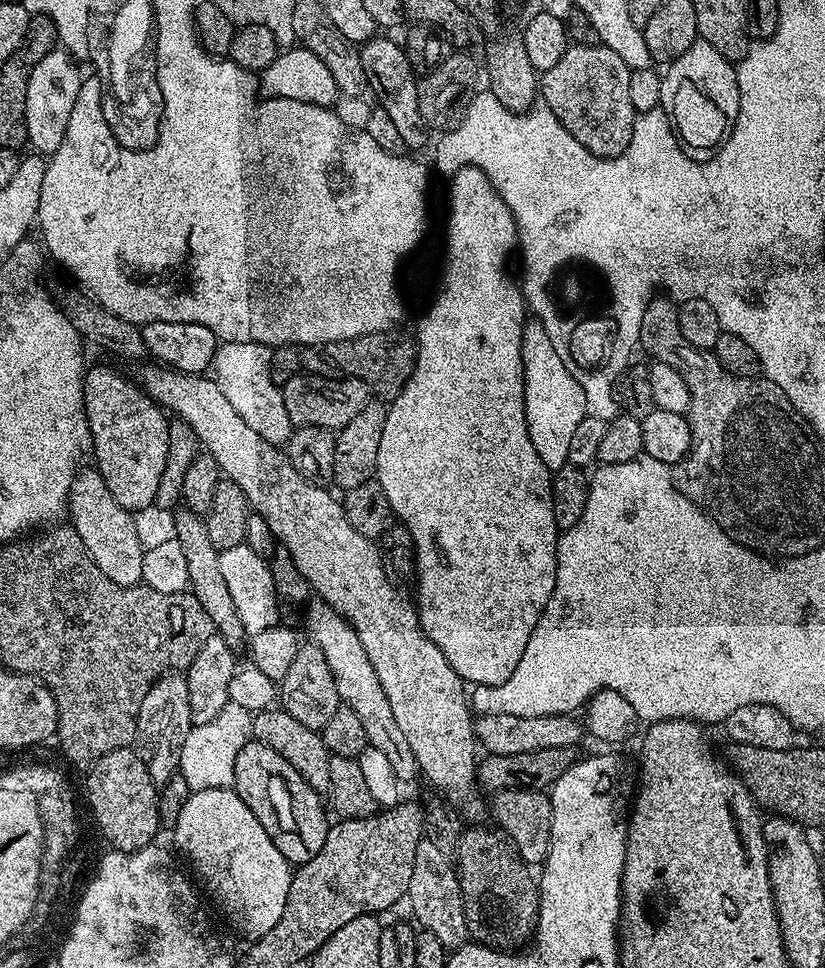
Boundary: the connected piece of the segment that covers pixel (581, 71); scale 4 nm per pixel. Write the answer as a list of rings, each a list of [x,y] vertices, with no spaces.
[[[573,43],[566,50],[566,54],[562,54],[562,59],[539,77],[538,92],[542,97],[543,107],[549,108],[558,118],[558,122],[566,126],[566,130],[574,134],[574,138],[578,138],[582,146],[586,146],[586,150],[593,152],[597,158],[620,156],[630,146],[630,138],[634,134],[634,122],[638,115],[634,102],[630,102],[632,71],[626,62],[622,62],[622,58],[618,58],[614,50],[610,50],[604,44]]]

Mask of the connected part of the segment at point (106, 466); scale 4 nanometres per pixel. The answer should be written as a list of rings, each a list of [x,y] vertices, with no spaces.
[[[89,367],[84,374],[84,413],[88,419],[90,452],[96,455],[94,467],[102,474],[106,482],[106,490],[114,494],[114,502],[126,511],[139,514],[143,508],[151,509],[156,503],[158,494],[158,478],[162,478],[162,470],[166,470],[166,446],[168,445],[169,417],[139,383],[119,376],[112,368]]]

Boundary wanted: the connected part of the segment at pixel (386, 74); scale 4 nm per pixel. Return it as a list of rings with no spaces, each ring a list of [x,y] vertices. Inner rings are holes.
[[[377,34],[359,45],[362,58],[362,70],[366,70],[368,88],[376,95],[375,103],[390,114],[398,132],[402,134],[405,149],[420,148],[430,135],[422,118],[422,110],[418,110],[418,73],[413,68],[408,55],[404,53],[403,43],[387,40],[387,35]]]

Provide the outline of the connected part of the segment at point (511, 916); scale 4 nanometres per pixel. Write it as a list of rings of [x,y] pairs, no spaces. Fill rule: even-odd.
[[[465,827],[460,834],[454,865],[464,899],[468,935],[475,943],[485,948],[512,950],[535,933],[536,918],[540,915],[537,877],[499,831]]]

